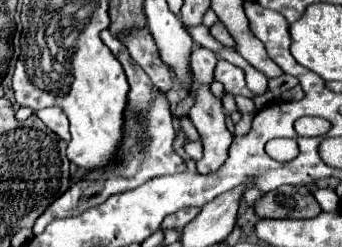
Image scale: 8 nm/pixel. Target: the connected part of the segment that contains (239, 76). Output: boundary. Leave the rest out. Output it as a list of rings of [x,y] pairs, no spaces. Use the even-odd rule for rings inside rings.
[[[219,60],[215,66],[215,80],[219,80],[225,88],[225,92],[237,96],[237,94],[245,94],[247,98],[253,98],[253,92],[247,90],[245,84],[245,72],[233,64],[229,64],[227,60]]]

